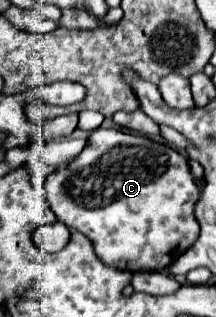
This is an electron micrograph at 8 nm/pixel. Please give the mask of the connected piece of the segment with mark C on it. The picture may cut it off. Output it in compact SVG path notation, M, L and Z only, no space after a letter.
M97 128L91 132L87 146L79 156L75 156L67 166L51 172L47 182L46 179L40 180L43 186L34 186L34 169L29 170L29 176L32 175L31 186L37 200L46 200L47 196L47 206L51 206L55 216L85 234L93 244L95 256L105 266L127 272L157 272L173 264L175 258L191 248L199 236L199 222L195 222L195 202L199 200L199 192L187 158L149 138L123 134L115 128Z

